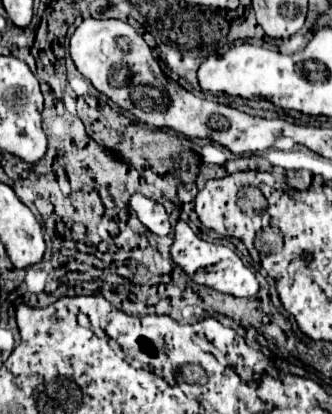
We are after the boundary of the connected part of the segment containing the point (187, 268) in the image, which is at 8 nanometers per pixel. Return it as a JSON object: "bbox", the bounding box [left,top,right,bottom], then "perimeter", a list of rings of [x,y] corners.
{"bbox":[170,220,258,298],"perimeter":[[[182,220],[174,228],[174,242],[172,242],[170,254],[172,254],[172,260],[196,284],[204,284],[204,286],[208,286],[208,288],[212,288],[216,292],[224,292],[224,294],[232,294],[232,296],[240,296],[240,298],[250,298],[250,296],[254,296],[258,292],[258,282],[256,282],[254,274],[242,264],[242,260],[228,246],[216,246],[216,244],[204,242]]]}

